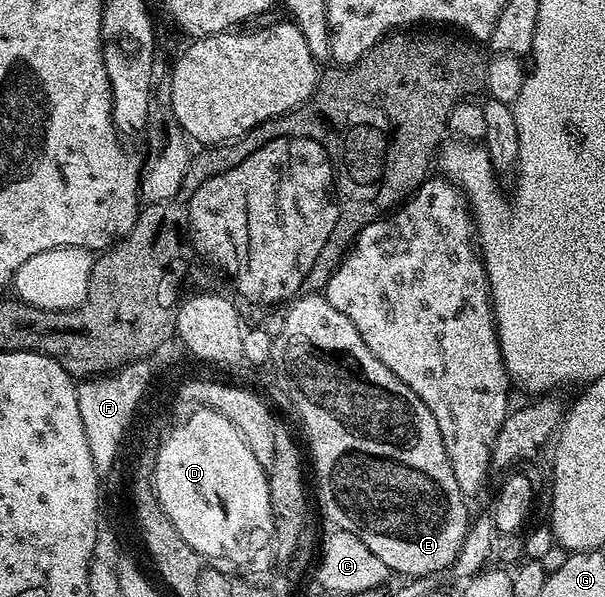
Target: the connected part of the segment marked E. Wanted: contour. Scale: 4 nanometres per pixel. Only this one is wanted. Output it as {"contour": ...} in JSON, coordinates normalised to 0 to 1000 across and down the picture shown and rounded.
{"contour":[[[514,494],[509,497],[494,497],[474,516],[474,539],[469,544],[469,554],[463,561],[450,566],[453,580],[446,590],[446,605],[453,618],[460,623],[460,631],[466,637],[466,645],[473,650],[473,658],[479,663],[479,672],[486,677],[486,685],[493,690],[493,698],[499,704],[499,719],[506,724],[506,739],[512,744],[512,759],[509,752],[509,765],[519,771],[519,799],[526,804],[526,839],[532,844],[532,859],[547,873],[547,881],[575,889],[582,896],[588,896],[588,903],[595,903],[595,910],[602,910],[602,916],[608,916],[608,923],[615,923],[615,930],[621,930],[621,936],[628,936],[628,943],[638,946],[640,955],[658,960],[678,960],[671,963],[711,963],[704,960],[731,960],[745,951],[750,938],[760,930],[764,911],[770,908],[770,893],[777,888],[780,878],[780,858],[774,848],[774,834],[764,827],[760,816],[754,811],[754,796],[747,796],[747,776],[740,776],[740,755],[734,749],[734,735],[727,729],[727,715],[721,715],[721,702],[714,695],[714,688],[707,688],[707,682],[701,682],[701,675],[688,662],[688,655],[681,655],[681,648],[674,648],[668,642],[661,642],[661,635],[655,635],[655,628],[648,628],[648,621],[641,621],[641,615],[635,615],[635,608],[628,608],[628,601],[621,601],[621,595],[615,595],[615,588],[608,588],[608,581],[602,575],[602,568],[595,568],[595,554],[588,554],[588,548],[582,548],[582,534],[575,534],[575,528],[562,528],[562,521],[555,521],[555,514],[549,514],[549,508],[542,508],[537,496]]]}

